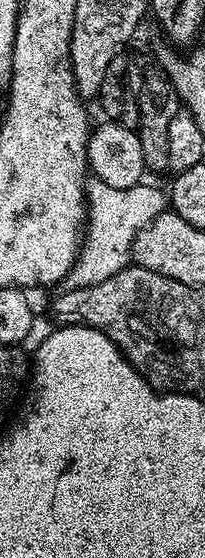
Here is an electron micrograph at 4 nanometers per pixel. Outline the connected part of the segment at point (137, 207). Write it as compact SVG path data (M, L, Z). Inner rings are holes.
M91 178L85 184L88 234L74 261L74 268L64 280L67 288L91 287L93 283L108 281L108 277L128 266L136 237L168 207L167 192L163 188L161 191L158 187L149 187L148 183L137 183L132 189L112 189L112 185L104 185L104 181Z

